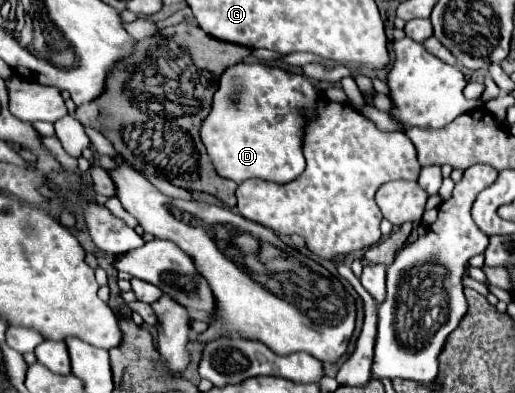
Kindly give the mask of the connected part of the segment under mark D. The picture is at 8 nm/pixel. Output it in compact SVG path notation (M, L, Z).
M240 63L226 69L220 77L220 87L214 93L212 111L200 127L202 141L208 149L208 155L214 161L218 175L232 179L234 183L242 183L252 177L272 183L294 181L306 167L306 159L302 155L302 125L304 125L302 111L314 107L320 99L322 99L320 91L304 75L294 75L278 67L266 67L260 63L254 65Z

